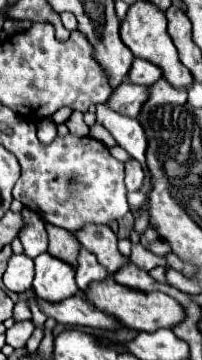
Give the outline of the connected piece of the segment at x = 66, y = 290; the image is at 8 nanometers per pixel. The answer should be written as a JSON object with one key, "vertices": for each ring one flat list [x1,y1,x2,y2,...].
{"vertices":[[43,252,35,258,35,280,33,280,35,294,49,302,59,302,73,294,79,294,75,284,73,266,65,264,63,260]]}

